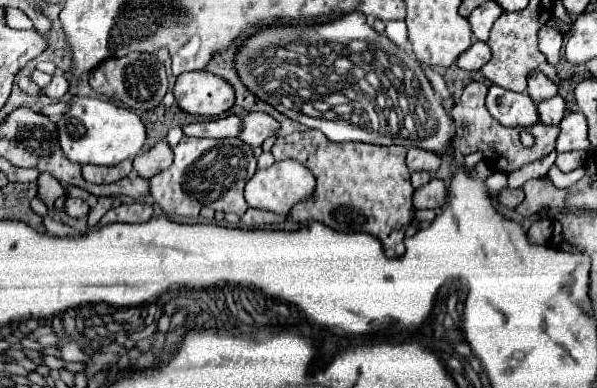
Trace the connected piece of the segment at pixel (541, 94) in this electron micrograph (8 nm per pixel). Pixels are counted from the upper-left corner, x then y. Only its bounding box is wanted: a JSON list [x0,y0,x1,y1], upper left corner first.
[527,71,557,103]

